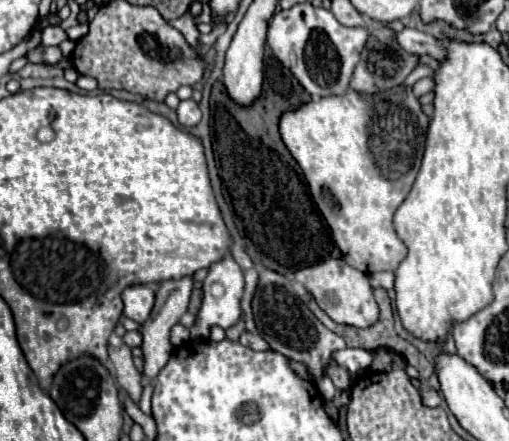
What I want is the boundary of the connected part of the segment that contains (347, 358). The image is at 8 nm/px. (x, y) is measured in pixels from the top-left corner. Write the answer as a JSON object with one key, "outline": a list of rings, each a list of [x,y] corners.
{"outline":[[[344,348],[344,350],[334,352],[330,360],[334,364],[338,364],[340,368],[344,368],[350,376],[356,376],[370,366],[372,354],[368,350],[362,350],[362,348]]]}

